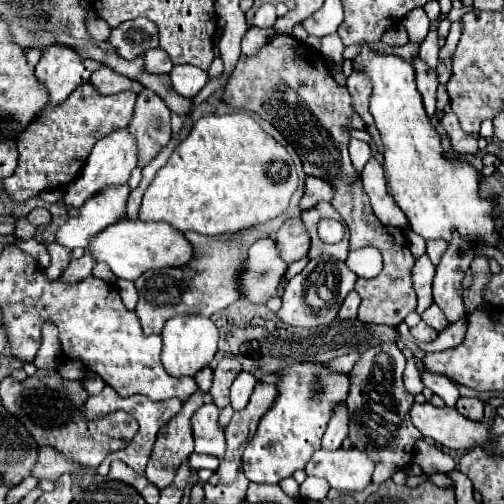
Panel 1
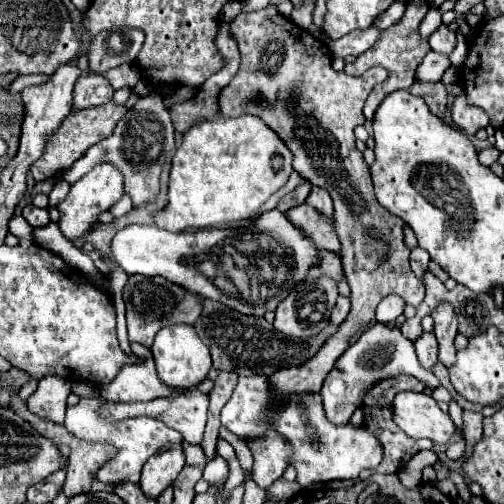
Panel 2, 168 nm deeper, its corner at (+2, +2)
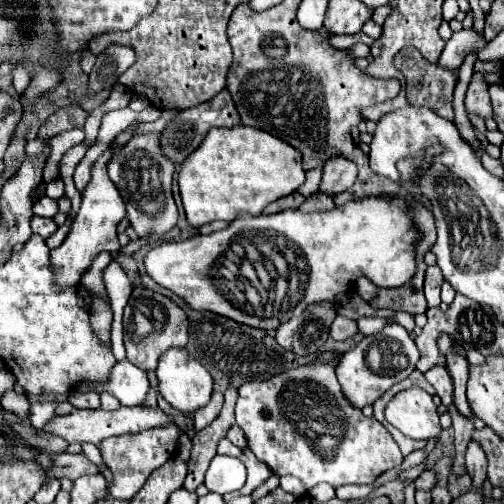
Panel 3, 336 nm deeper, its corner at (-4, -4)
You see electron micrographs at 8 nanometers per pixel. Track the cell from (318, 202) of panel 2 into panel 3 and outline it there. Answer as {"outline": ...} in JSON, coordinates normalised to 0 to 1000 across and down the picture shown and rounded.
{"outline":[[[657,315],[657,323],[649,323],[649,331],[641,331],[641,359],[633,379],[649,383],[649,387],[669,387],[677,379],[688,379],[708,351],[708,331],[692,319],[692,315]]]}

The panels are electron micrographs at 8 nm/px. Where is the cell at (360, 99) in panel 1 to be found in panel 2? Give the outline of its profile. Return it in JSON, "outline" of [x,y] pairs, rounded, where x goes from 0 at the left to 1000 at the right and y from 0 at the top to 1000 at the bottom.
{"outline":[[[808,6],[808,18],[804,18],[804,30],[796,34],[796,42],[776,50],[772,58],[756,62],[756,73],[748,77],[748,85],[736,97],[728,97],[720,109],[712,109],[708,121],[685,129],[685,145],[692,145],[692,149],[720,149],[728,137],[736,137],[744,129],[756,129],[756,133],[764,133],[772,141],[772,157],[764,165],[756,165],[756,169],[744,169],[744,177],[728,192],[728,204],[724,204],[724,216],[720,216],[728,236],[740,236],[740,224],[756,208],[760,192],[768,192],[772,185],[780,185],[788,177],[812,177],[815,173],[827,129],[855,101],[847,77],[839,77],[831,69],[831,46],[839,42],[847,22],[851,22],[847,6]]]}

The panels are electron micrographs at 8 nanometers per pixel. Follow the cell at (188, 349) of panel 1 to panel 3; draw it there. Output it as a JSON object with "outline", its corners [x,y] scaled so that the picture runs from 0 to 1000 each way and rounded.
{"outline":[[[359,688],[359,692],[331,692],[315,708],[315,728],[312,728],[312,752],[315,752],[315,776],[331,792],[331,800],[359,815],[359,819],[379,819],[391,815],[395,808],[407,808],[415,800],[419,776],[423,776],[423,748],[419,740],[379,708],[379,700]]]}

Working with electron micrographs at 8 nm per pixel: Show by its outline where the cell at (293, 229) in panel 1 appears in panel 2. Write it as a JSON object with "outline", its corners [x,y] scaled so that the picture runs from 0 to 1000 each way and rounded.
{"outline":[[[609,403],[601,407],[589,407],[581,415],[573,415],[569,423],[573,438],[589,450],[597,450],[613,470],[621,470],[621,482],[633,490],[633,494],[645,494],[645,498],[661,498],[669,506],[677,506],[677,486],[673,486],[673,474],[669,474],[669,462],[665,462],[665,450],[657,442],[657,435],[641,423],[633,423],[629,415],[613,411]]]}

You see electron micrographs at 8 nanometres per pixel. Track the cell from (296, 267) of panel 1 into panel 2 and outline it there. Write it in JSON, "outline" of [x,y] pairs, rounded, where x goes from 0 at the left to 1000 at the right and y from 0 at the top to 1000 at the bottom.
{"outline":[[[641,498],[637,502],[637,526],[625,534],[613,538],[613,550],[617,554],[633,554],[633,550],[653,550],[661,558],[677,558],[677,546],[681,546],[681,526],[677,526],[677,514],[665,510],[665,502],[653,502],[653,498]]]}

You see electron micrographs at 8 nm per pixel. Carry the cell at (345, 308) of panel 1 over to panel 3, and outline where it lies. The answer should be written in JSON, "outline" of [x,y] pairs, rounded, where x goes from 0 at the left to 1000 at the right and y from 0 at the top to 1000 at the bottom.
{"outline":[[[669,625],[669,633],[657,645],[657,669],[665,677],[681,677],[688,669],[700,669],[704,661],[708,661],[708,641],[688,633],[688,629],[681,629],[681,625]]]}

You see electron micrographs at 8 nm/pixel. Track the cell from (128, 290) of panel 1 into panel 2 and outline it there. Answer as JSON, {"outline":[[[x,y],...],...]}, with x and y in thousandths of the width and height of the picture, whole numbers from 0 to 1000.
{"outline":[[[260,683],[260,690],[292,714],[268,724],[244,724],[236,732],[232,748],[204,772],[204,788],[212,796],[300,796],[351,780],[351,772],[343,776],[315,756],[298,692],[268,683]]]}

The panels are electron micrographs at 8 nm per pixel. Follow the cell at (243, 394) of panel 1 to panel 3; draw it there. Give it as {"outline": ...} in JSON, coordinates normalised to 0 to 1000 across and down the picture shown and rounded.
{"outline":[[[621,716],[530,756],[482,760],[466,823],[506,907],[554,946],[581,942],[597,950],[605,974],[633,958],[661,966],[688,958],[736,962],[748,942],[800,915],[776,859],[744,827],[724,827],[716,815],[692,808],[665,732],[641,720]]]}

